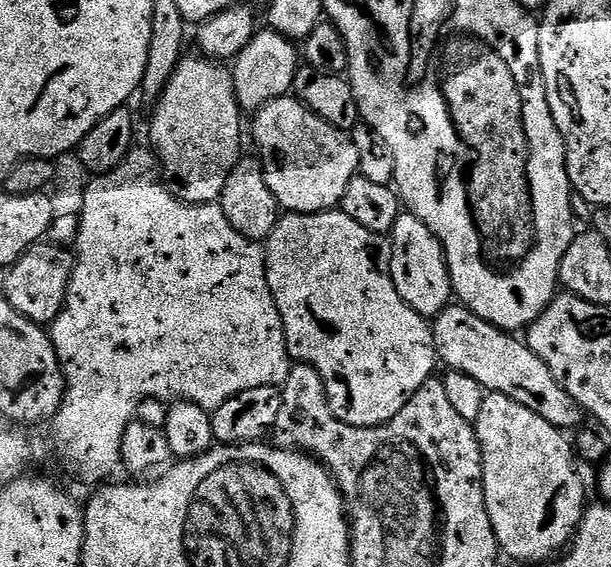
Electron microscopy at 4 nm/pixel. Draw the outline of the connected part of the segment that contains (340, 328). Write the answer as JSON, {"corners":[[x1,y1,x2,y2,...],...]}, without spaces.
{"corners":[[332,209,330,211,318,211,315,215,296,215,287,213,276,223,275,228,265,240,265,250,267,253,267,280,269,289,275,298,277,313,281,313,281,321,285,329,285,341,287,342,287,352,290,353,295,363,308,363,317,373,321,373,321,381,325,385,327,394,327,404,329,409,345,425,354,427,379,427,382,423,388,423,425,385,425,381,436,374,437,356,435,353,435,332,432,324,424,316,418,315,405,301,401,301,401,293,393,285,391,276,391,244,386,238,353,221,342,209]]}

